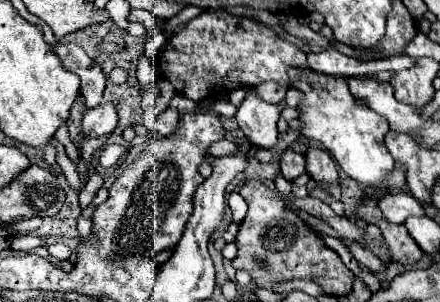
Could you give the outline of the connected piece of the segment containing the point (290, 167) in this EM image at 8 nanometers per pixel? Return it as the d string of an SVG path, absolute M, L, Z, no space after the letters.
M286 149L280 155L280 173L284 175L284 179L294 181L304 171L306 171L306 159L304 159L304 155L300 155L300 153L292 151L292 149Z

